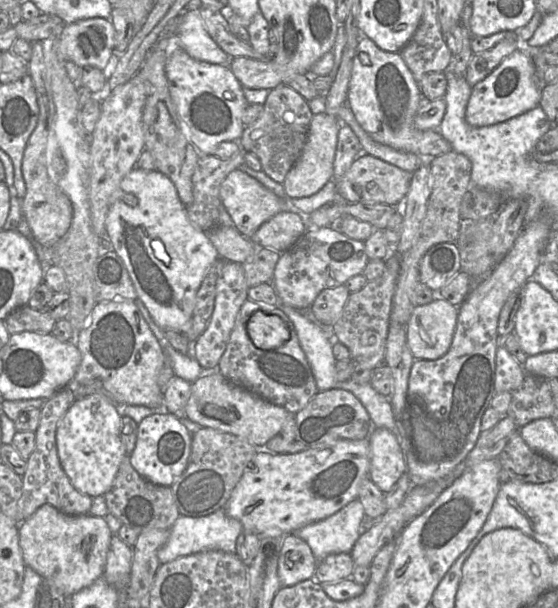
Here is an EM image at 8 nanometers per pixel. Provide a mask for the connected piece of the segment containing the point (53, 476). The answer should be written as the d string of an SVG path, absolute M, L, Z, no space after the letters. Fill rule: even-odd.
M69 385L46 400L41 408L40 422L35 431L35 447L26 460L26 470L22 476L22 496L19 500L22 520L28 519L44 504L50 504L64 514L73 516L88 514L91 509L92 498L74 488L60 464L57 452L57 426L75 400L72 385Z

